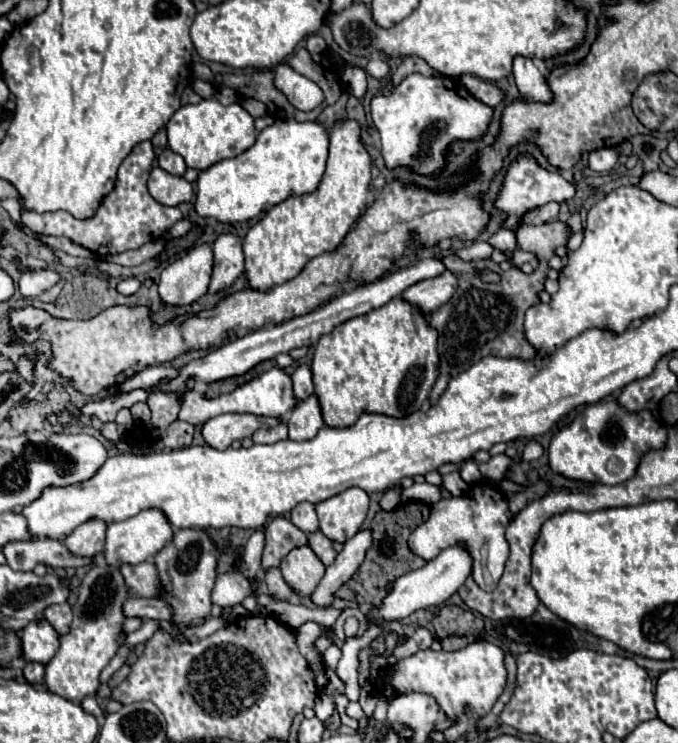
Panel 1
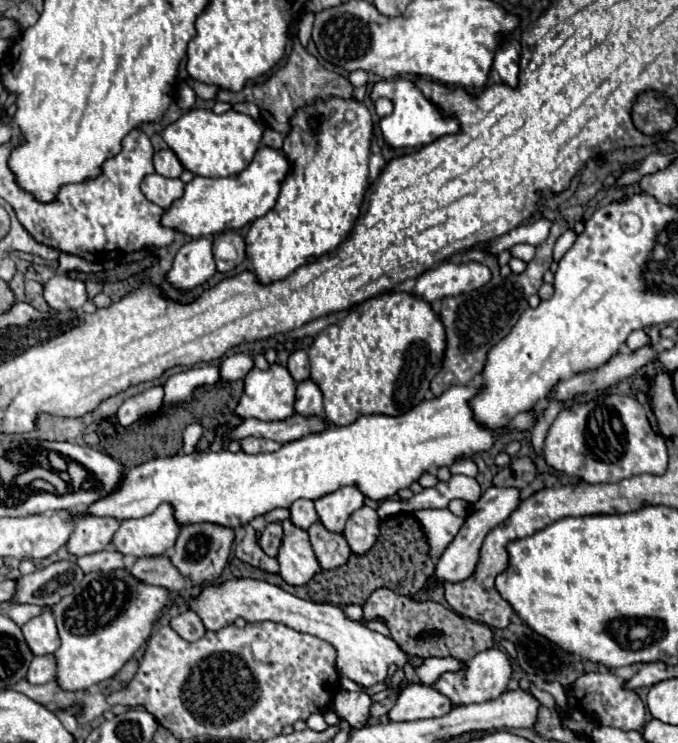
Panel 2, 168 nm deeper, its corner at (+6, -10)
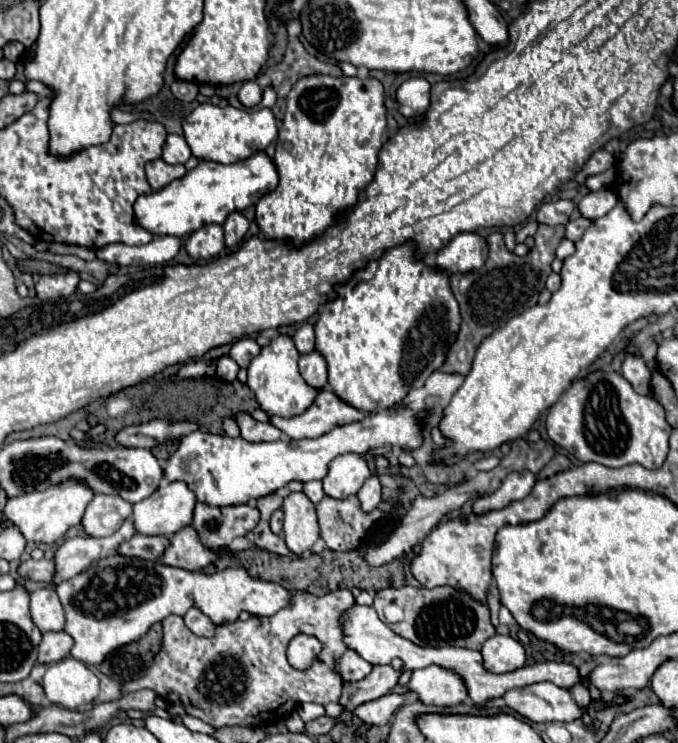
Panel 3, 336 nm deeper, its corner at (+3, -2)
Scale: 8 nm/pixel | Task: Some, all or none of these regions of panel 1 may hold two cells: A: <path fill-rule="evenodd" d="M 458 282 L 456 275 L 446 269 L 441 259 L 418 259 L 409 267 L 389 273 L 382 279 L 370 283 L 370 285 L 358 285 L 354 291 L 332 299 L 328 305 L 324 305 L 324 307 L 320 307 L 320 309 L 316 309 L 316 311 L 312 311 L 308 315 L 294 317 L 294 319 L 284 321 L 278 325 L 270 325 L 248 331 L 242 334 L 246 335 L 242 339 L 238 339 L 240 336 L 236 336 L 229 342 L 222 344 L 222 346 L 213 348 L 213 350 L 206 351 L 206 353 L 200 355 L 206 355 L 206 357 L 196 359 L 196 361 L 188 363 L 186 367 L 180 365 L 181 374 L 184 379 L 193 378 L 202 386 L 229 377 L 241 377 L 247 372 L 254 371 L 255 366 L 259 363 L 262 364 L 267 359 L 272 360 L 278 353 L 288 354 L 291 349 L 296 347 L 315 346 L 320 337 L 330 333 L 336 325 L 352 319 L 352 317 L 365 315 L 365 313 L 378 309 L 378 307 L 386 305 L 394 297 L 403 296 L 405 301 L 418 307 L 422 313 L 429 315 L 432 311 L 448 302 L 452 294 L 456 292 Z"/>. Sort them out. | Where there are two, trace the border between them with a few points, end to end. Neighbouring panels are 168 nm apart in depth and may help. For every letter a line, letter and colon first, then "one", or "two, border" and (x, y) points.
A: two, border (446, 270), (431, 278), (414, 282), (402, 293), (403, 295)

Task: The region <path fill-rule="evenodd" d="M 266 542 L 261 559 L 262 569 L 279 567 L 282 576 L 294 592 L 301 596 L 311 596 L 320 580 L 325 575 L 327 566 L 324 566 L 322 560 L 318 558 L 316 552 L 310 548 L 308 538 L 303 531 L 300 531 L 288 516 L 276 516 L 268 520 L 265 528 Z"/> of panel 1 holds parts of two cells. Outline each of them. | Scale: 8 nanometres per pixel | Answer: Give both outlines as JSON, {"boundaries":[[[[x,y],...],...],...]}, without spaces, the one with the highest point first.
{"boundaries":[[[[276,516],[268,520],[265,528],[266,542],[261,559],[262,569],[279,567],[292,549],[308,544],[308,538],[288,516]]],[[[307,544],[292,549],[279,566],[286,584],[301,596],[311,596],[324,577],[326,568]]]]}

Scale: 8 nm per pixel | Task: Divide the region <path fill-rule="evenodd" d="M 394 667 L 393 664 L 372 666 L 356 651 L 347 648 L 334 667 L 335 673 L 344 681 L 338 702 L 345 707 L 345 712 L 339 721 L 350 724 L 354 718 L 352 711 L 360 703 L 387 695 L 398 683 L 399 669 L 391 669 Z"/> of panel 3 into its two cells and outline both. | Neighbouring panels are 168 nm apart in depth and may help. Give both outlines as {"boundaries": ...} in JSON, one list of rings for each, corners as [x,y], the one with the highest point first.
{"boundaries":[[[[347,648],[335,662],[334,671],[341,676],[344,683],[356,683],[370,675],[372,665],[366,659],[360,658],[356,651]]],[[[393,664],[372,666],[372,671],[366,678],[356,683],[344,683],[338,702],[345,707],[345,712],[339,721],[350,724],[354,718],[352,711],[360,703],[387,695],[398,683],[399,669],[391,669],[394,667]]]]}

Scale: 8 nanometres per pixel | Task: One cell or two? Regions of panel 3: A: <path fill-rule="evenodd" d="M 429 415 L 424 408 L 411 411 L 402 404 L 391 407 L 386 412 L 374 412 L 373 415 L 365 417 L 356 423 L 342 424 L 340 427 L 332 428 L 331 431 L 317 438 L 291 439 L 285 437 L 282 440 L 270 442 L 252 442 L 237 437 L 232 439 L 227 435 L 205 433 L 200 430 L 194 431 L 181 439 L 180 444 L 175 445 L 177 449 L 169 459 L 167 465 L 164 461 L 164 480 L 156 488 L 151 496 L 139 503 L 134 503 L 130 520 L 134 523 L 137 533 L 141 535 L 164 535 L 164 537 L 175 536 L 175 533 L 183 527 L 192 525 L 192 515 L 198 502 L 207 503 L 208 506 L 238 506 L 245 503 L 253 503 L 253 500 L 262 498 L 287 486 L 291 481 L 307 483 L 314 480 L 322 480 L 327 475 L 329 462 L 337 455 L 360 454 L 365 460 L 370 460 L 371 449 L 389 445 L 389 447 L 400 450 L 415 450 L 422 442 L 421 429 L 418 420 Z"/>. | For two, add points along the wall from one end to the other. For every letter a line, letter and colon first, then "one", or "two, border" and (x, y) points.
A: two, border (164, 480), (183, 481), (194, 492), (198, 501)

